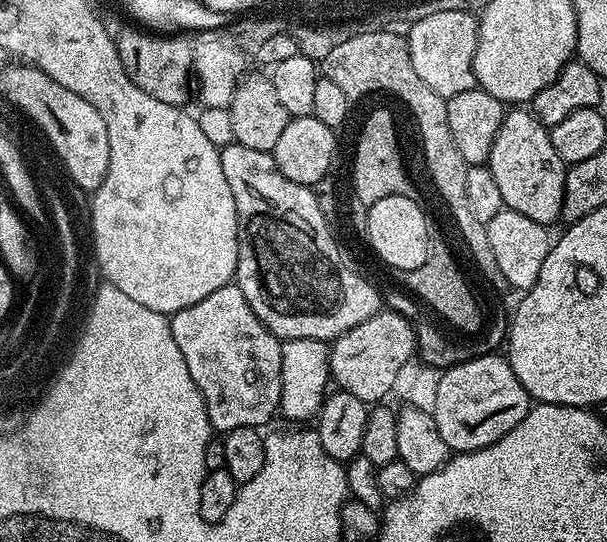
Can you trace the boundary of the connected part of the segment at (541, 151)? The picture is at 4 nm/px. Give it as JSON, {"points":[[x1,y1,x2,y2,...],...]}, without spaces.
{"points":[[515,107,512,109,515,109,512,113,511,110,504,112,503,122,497,131,497,139,491,148,489,167,493,171,493,180,497,182,497,188,501,191,501,199,506,208,521,211,521,215,526,215,528,219,533,219,542,225,554,226,554,221,558,222,563,215,567,166,563,164,561,155,557,155,557,151,553,151,548,126,542,125,530,108]]}

